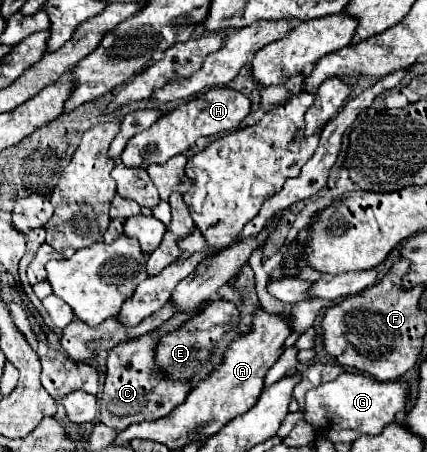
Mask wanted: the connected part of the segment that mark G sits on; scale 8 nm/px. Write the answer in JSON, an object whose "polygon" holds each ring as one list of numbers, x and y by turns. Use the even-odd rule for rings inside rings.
{"polygon":[[343,373,335,381,321,383,307,391,305,419,319,431,355,429,363,435,377,435,385,425,395,421,395,415,405,409,409,385,407,381,377,381,361,373]]}

